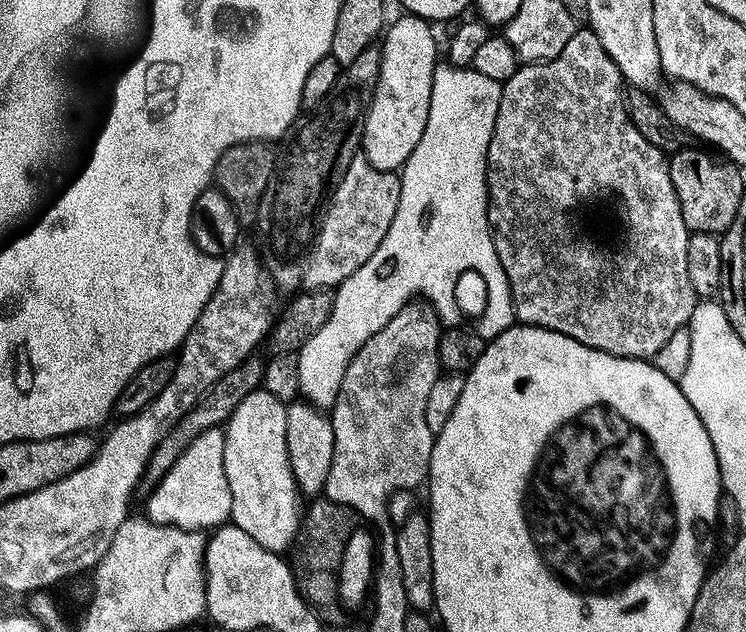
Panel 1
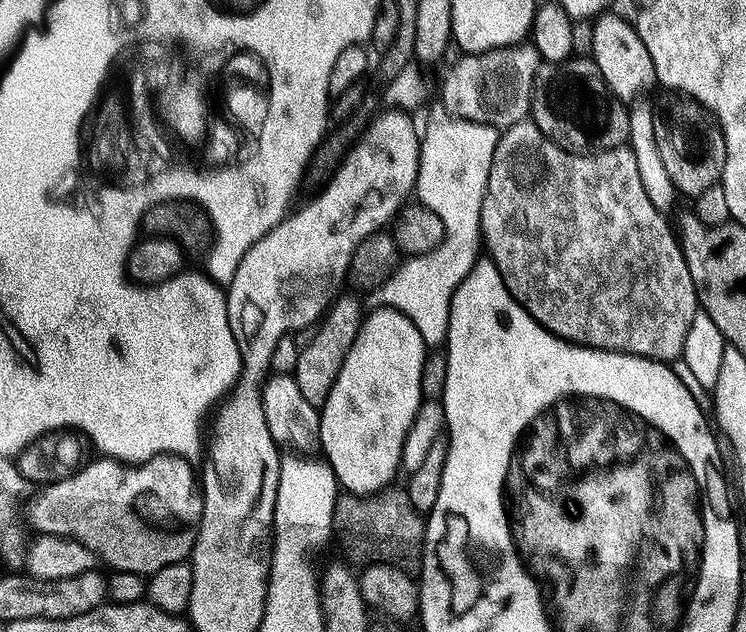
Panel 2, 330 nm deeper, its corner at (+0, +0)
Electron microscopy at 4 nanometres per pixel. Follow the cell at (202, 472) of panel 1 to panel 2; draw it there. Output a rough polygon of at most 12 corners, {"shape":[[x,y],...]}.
{"shape":[[180,456],[92,458],[27,523],[143,578],[187,561],[202,492]]}

